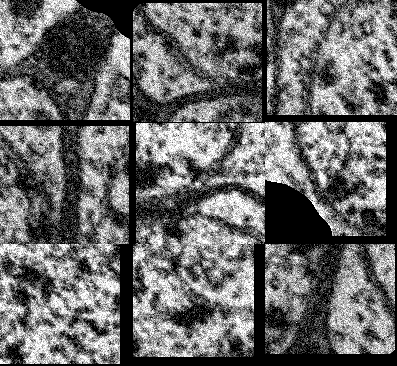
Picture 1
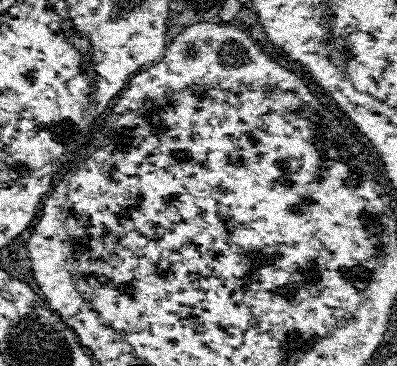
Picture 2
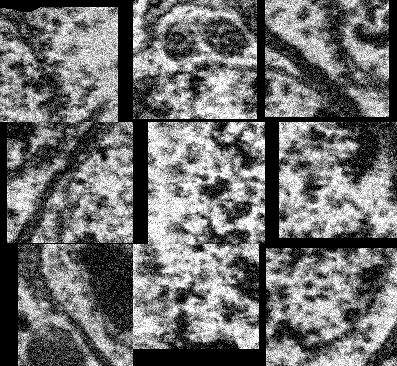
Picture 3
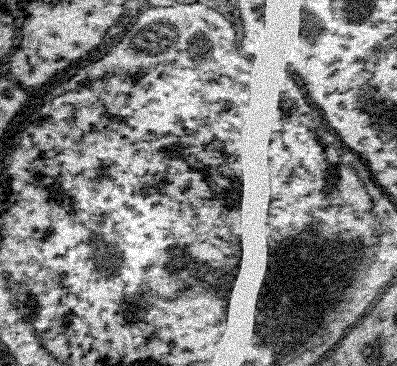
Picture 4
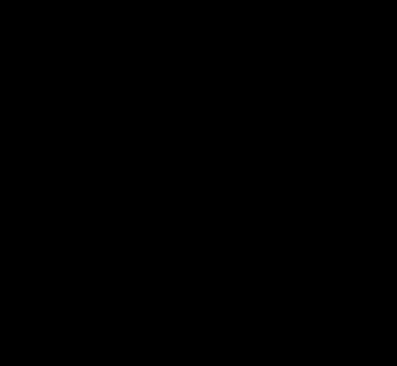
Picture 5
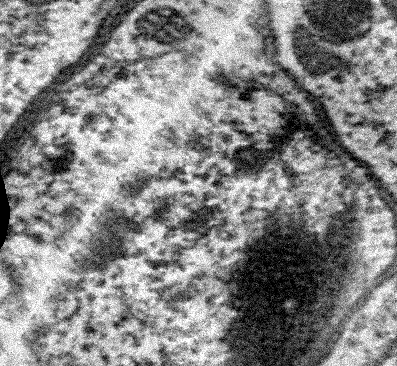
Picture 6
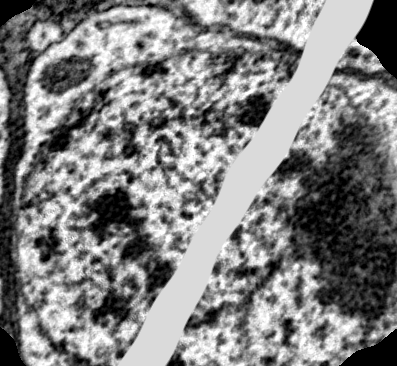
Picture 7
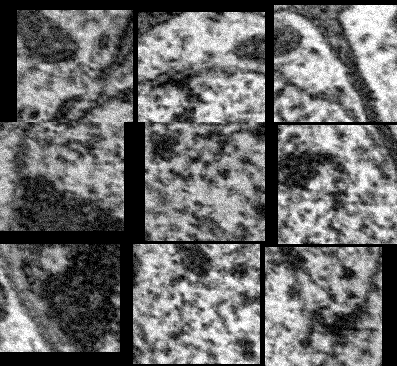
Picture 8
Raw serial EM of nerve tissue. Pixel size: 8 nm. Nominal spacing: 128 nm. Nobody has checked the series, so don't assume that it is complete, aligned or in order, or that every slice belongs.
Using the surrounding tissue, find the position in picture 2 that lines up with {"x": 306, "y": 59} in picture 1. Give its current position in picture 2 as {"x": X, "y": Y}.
{"x": 91, "y": 301}

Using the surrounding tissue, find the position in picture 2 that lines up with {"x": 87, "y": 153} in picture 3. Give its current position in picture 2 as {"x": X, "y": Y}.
{"x": 80, "y": 147}

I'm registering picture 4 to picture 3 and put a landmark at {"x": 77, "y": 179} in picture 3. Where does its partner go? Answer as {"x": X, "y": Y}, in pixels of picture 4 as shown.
{"x": 338, "y": 174}

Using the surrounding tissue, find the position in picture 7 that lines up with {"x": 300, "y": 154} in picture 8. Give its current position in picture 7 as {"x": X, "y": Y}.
{"x": 91, "y": 184}

